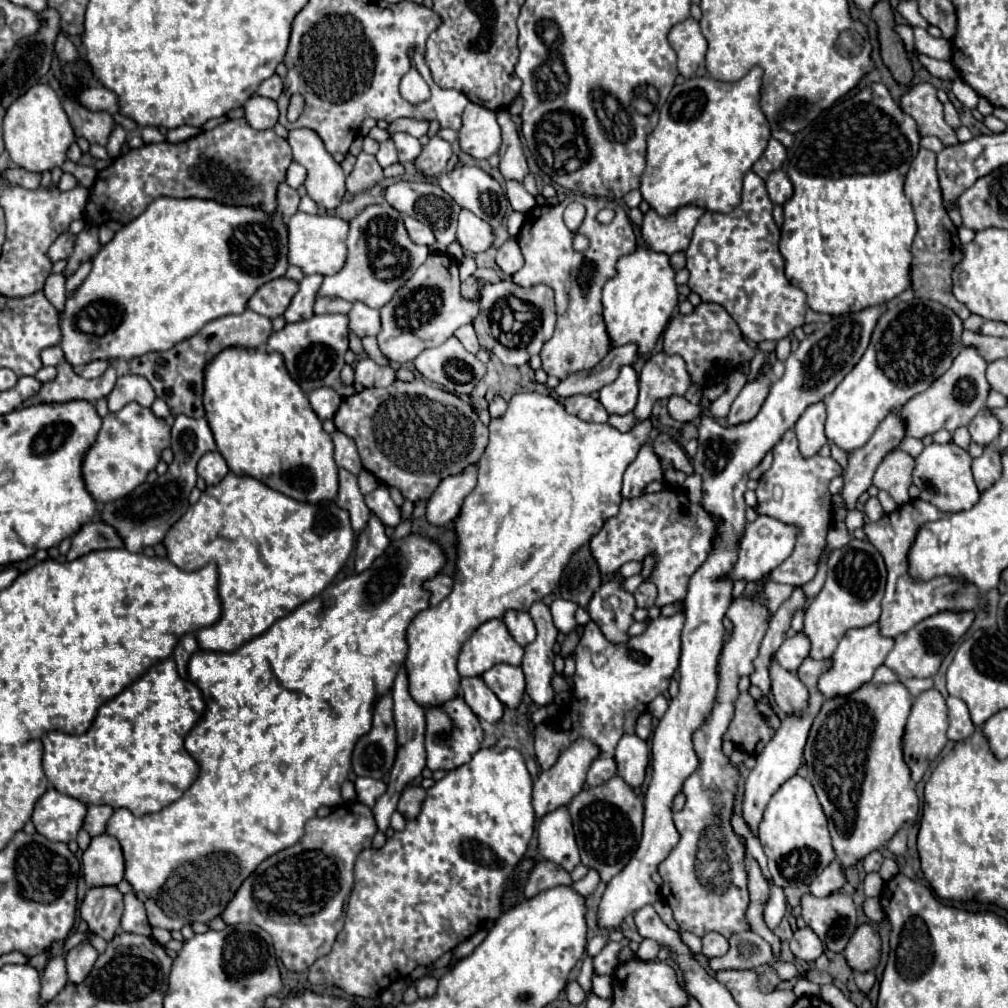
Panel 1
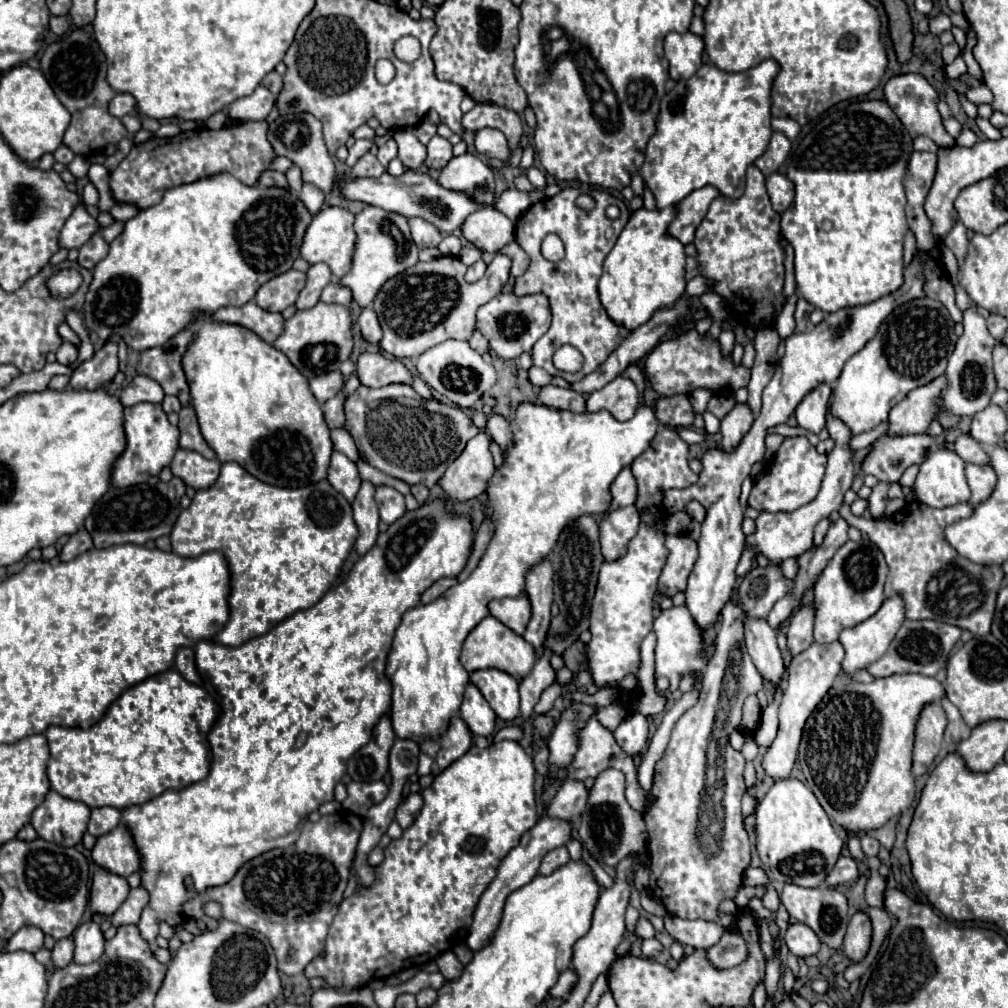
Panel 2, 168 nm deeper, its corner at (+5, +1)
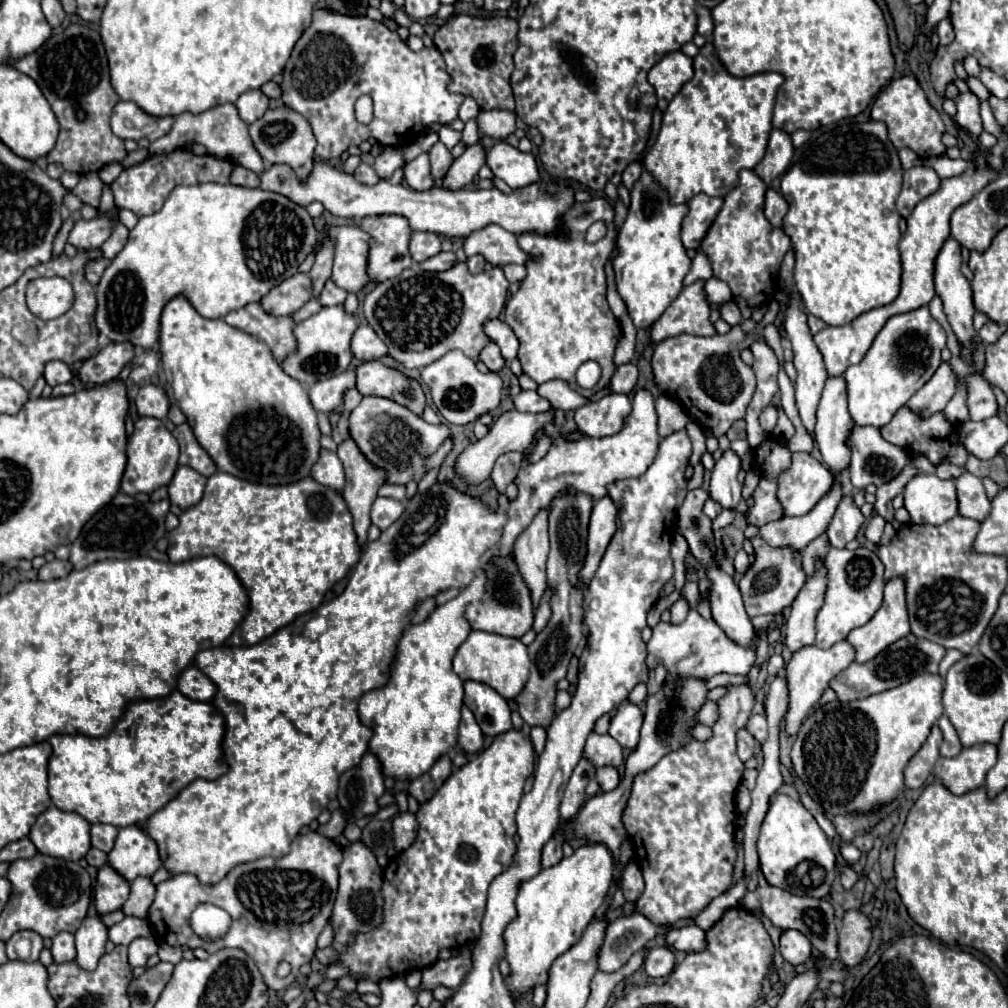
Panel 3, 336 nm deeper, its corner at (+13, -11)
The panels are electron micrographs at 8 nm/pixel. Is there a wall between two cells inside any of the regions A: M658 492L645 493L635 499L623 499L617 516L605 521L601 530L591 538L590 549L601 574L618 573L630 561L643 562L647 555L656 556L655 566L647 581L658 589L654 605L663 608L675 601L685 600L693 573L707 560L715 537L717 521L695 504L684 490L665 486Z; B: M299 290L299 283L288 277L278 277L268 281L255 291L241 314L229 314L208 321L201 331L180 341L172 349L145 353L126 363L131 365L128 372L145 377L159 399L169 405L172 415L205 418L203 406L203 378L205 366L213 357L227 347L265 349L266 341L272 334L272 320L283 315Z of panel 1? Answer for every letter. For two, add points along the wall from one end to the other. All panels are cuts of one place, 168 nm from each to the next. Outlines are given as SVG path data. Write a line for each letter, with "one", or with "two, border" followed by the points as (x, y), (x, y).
A: one
B: two, border (248, 308), (260, 314), (272, 319)

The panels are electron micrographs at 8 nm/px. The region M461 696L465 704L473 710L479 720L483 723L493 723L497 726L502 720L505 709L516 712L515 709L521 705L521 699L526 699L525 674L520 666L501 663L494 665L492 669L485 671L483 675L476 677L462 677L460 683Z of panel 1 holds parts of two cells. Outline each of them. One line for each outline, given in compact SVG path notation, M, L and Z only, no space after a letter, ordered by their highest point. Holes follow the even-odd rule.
M501 663L481 675L485 685L495 693L505 709L516 712L521 699L526 699L525 674L520 666Z
M481 676L462 677L460 683L461 696L465 704L473 710L483 723L497 726L504 715L504 706L495 693L485 685Z

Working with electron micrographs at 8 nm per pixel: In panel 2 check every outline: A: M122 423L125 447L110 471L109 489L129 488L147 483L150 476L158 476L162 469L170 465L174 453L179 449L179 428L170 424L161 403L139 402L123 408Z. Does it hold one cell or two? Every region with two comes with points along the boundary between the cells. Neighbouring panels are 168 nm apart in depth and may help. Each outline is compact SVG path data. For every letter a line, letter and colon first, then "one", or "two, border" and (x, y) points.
A: one

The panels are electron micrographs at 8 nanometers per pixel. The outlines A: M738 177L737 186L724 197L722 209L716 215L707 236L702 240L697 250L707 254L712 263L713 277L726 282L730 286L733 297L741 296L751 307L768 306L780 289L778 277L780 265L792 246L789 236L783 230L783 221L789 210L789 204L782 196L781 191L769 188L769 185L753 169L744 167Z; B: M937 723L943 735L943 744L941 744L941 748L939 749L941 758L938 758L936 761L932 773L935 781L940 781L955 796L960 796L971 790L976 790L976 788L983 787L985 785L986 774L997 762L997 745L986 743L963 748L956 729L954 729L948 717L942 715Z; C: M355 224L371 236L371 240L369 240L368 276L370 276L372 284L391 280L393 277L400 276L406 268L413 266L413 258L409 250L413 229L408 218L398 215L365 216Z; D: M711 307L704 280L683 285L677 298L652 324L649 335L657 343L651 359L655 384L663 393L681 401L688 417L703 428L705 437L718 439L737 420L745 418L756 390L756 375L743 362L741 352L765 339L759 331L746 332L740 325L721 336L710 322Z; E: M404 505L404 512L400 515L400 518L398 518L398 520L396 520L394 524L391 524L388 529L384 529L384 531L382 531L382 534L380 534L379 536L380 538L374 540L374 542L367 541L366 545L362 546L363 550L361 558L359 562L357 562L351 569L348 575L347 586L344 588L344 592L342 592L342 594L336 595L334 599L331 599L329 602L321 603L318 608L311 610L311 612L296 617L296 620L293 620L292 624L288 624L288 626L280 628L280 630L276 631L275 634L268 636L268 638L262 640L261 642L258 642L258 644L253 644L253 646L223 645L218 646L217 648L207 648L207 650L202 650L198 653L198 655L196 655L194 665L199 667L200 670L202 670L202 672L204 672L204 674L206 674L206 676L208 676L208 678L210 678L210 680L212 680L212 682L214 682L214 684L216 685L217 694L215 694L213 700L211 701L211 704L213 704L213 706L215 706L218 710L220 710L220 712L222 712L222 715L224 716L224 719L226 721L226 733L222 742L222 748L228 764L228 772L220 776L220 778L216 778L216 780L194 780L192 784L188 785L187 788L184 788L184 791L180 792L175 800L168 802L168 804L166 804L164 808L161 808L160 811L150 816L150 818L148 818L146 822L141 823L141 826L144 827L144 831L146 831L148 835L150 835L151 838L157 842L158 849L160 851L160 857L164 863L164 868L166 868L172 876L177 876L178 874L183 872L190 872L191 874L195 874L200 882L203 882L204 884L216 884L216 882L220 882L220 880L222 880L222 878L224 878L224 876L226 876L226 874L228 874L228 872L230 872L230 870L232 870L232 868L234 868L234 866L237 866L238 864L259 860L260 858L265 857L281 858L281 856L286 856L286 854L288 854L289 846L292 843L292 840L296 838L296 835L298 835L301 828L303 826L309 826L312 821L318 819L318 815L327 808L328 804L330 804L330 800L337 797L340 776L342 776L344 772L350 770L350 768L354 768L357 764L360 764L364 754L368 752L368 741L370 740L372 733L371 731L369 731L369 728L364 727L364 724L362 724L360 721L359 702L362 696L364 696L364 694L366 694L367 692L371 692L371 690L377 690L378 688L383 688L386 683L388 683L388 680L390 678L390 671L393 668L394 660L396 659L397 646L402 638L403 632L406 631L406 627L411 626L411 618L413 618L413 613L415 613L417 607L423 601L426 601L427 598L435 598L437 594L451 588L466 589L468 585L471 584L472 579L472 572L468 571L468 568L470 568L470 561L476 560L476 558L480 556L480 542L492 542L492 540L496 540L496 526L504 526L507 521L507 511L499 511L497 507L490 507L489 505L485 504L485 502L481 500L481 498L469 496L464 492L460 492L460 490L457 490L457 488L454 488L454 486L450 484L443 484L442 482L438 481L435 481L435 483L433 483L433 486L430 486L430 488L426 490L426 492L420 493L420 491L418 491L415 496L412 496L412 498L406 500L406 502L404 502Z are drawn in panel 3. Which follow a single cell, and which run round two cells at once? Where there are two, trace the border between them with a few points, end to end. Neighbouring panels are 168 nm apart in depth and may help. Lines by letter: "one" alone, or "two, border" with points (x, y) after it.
A: two, border (769, 188), (764, 194), (763, 212), (773, 225), (782, 227)
B: two, border (962, 746), (956, 755), (941, 757)
C: one
D: two, border (716, 334), (694, 335), (684, 333), (666, 337), (657, 343)
E: one

